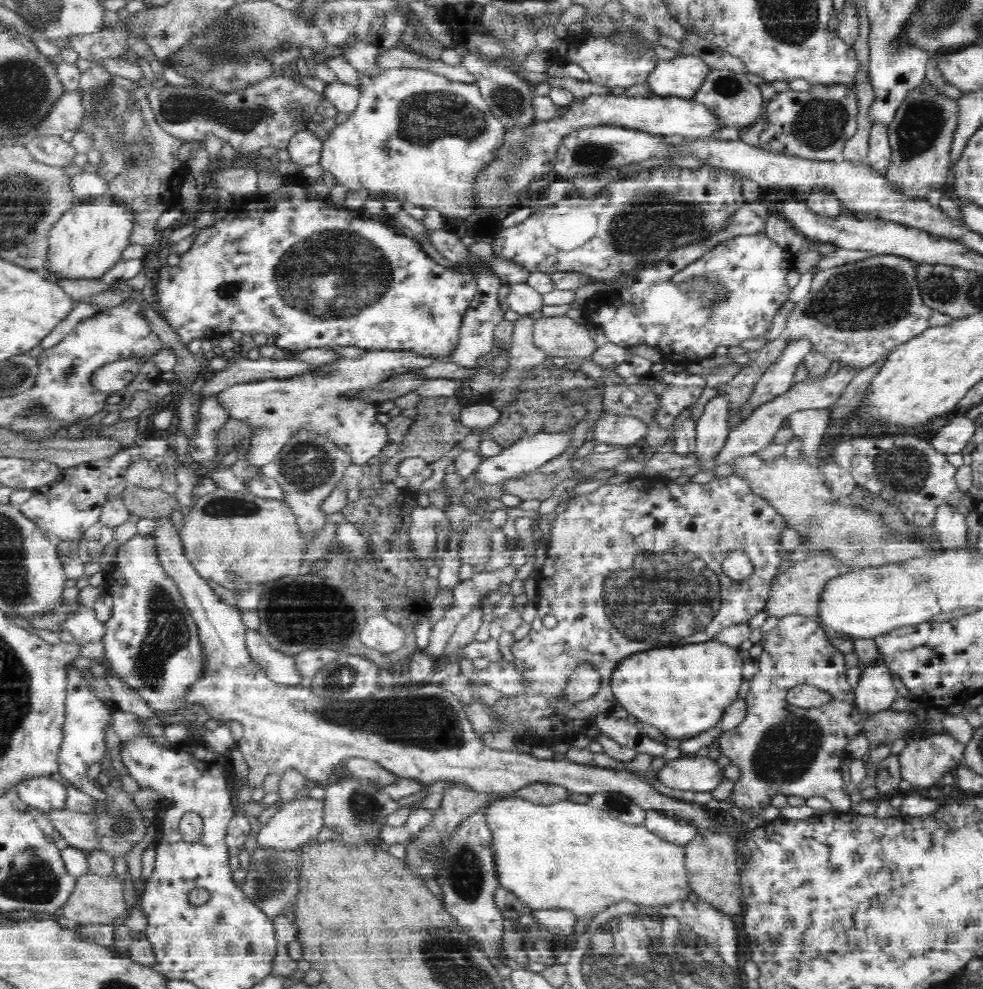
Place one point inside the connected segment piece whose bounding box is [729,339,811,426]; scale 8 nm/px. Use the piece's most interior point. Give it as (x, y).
(778, 378)

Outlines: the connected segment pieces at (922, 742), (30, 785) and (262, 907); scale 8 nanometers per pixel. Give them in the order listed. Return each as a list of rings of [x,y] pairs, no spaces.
[[[931,734],[927,739],[920,739],[908,743],[897,755],[900,765],[900,774],[904,782],[908,782],[911,788],[918,793],[922,789],[932,789],[936,785],[942,785],[944,774],[954,772],[956,768],[963,764],[965,746],[958,743],[954,737],[948,734]]]
[[[46,777],[33,778],[16,788],[18,797],[40,814],[53,813],[67,808],[67,788]]]
[[[259,846],[250,855],[248,872],[244,884],[239,884],[243,894],[263,914],[270,919],[291,918],[296,914],[296,898],[300,896],[298,878],[302,874],[302,848],[274,848],[273,846]]]

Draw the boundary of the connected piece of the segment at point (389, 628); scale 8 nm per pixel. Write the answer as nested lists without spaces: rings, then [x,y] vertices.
[[[384,616],[370,618],[370,622],[362,629],[361,639],[366,646],[376,648],[380,652],[396,651],[406,642],[402,630]]]

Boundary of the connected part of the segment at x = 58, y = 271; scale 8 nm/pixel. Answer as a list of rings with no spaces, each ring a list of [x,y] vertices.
[[[95,200],[91,203],[82,203],[80,206],[63,214],[63,217],[52,225],[48,233],[48,250],[42,266],[42,276],[46,274],[52,283],[61,286],[62,281],[98,281],[110,269],[122,260],[122,252],[129,245],[132,232],[132,215],[121,208],[113,200]]]

